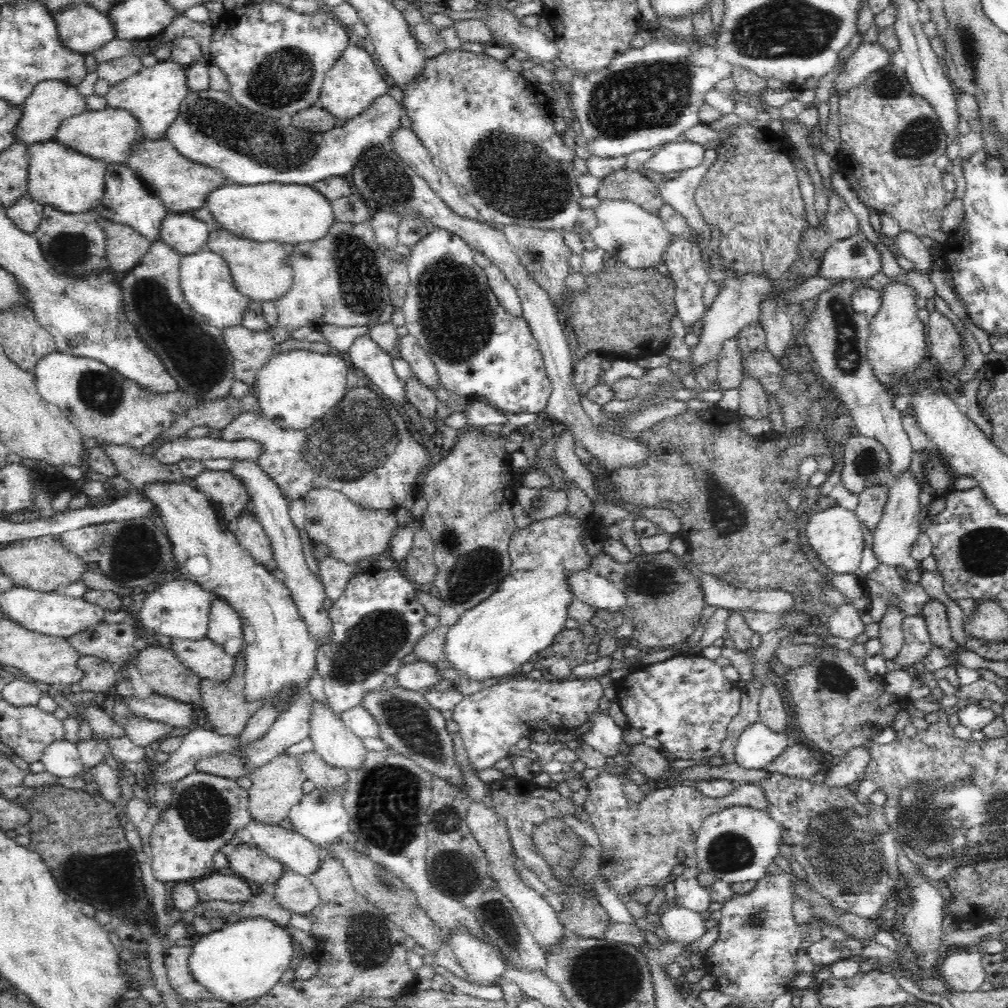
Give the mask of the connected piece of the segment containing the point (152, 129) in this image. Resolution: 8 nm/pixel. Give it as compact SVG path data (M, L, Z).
M167 59L154 66L142 67L138 74L109 88L105 98L112 109L124 109L138 121L138 136L142 139L164 139L170 124L180 110L183 98L188 94L186 67Z

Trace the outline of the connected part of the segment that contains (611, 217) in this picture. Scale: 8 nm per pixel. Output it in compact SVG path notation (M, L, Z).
M604 199L596 208L598 226L592 230L594 242L610 252L610 256L620 256L621 262L630 269L658 267L664 263L664 254L671 244L673 235L663 226L660 218L649 214L634 202Z

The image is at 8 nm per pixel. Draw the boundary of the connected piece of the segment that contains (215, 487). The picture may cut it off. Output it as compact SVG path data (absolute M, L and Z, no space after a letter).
M206 469L200 473L194 478L196 489L210 499L215 512L218 512L218 516L225 524L232 526L234 520L244 512L250 500L246 488L228 470Z

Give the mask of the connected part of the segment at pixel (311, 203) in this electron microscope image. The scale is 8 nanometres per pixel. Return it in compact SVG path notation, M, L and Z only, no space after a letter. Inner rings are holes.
M227 182L210 191L204 206L208 206L214 214L220 228L254 242L272 241L280 245L317 242L328 234L336 222L331 202L312 185L269 182L244 186Z

